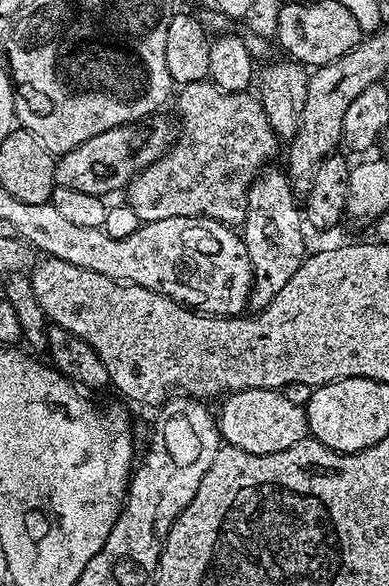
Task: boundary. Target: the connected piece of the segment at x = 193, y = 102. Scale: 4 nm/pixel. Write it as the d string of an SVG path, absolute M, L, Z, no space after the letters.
M212 81L184 84L176 92L175 103L176 99L181 118L179 138L152 165L134 175L123 191L129 198L127 205L147 223L167 217L204 217L226 225L244 223L251 185L279 146L260 99L249 91L224 91Z

